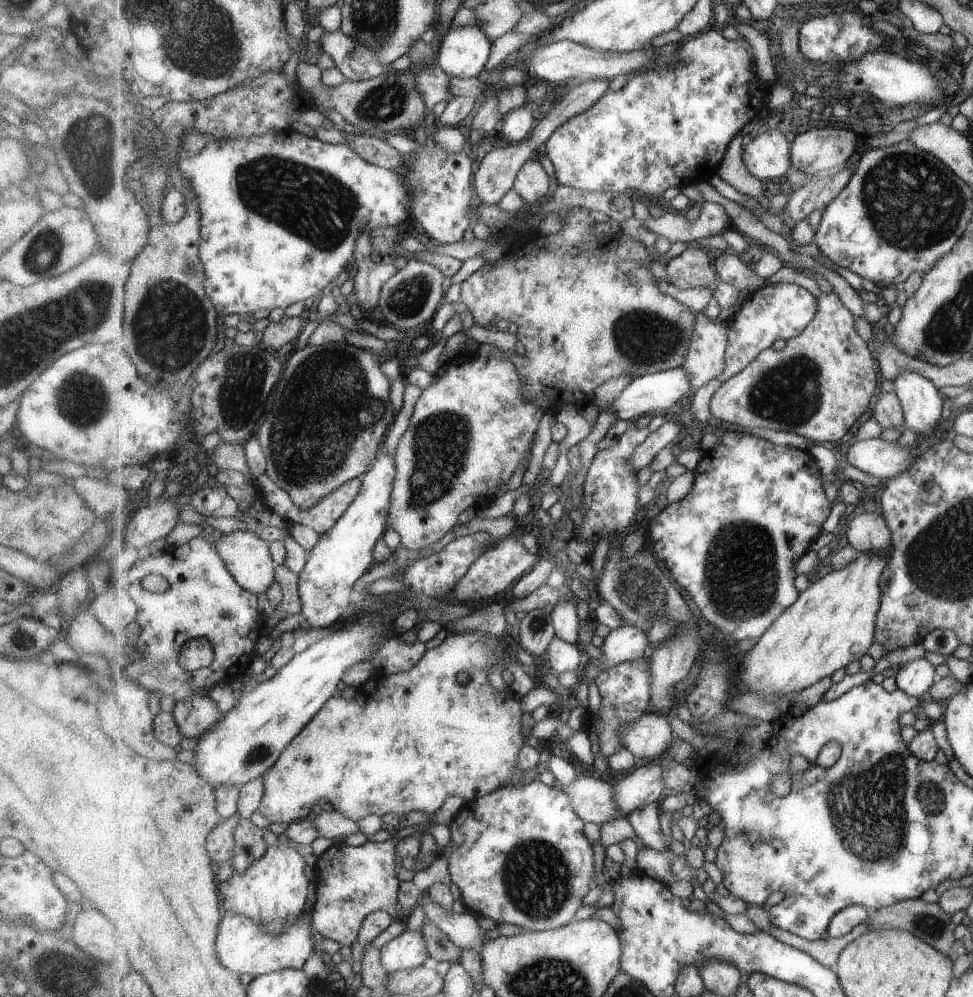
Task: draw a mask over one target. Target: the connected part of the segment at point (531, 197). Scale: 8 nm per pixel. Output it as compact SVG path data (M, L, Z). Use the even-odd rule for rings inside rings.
M537 158L529 159L518 172L514 189L525 200L527 206L535 206L548 199L551 188L550 174L545 172Z

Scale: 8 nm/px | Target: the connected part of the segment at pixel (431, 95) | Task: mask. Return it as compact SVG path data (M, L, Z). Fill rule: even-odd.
M419 39L409 54L410 65L416 74L416 89L427 105L427 110L453 98L450 91L450 76L438 63L438 52L433 45Z

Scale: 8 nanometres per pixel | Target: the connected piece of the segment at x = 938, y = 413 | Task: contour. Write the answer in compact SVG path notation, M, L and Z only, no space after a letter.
M903 371L894 386L904 410L905 426L918 436L931 436L945 416L946 398L938 386L917 371Z

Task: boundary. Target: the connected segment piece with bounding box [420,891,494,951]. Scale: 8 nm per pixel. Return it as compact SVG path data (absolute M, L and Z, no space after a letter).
M427 891L422 893L421 899L424 900L427 918L461 950L477 949L479 951L483 943L491 940L494 936L494 933L481 928L481 924L477 922L477 916L472 912L447 912L442 907L430 902Z

